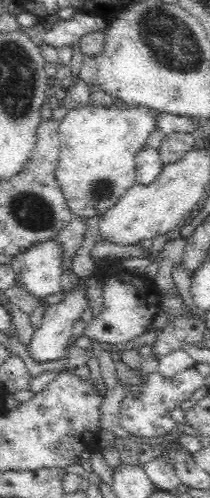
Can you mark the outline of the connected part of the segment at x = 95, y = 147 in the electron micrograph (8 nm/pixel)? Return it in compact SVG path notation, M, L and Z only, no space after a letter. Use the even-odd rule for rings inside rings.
M92 103L68 110L59 126L60 158L56 180L68 207L78 217L102 216L136 183L136 157L158 127L160 111L148 107L104 107Z

